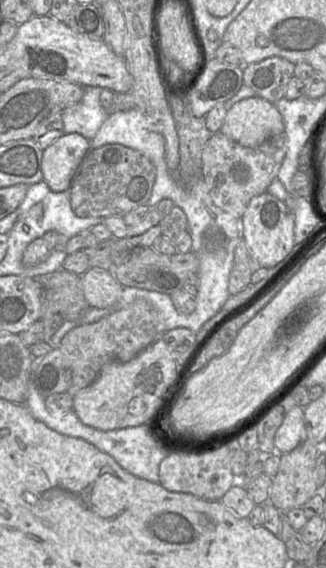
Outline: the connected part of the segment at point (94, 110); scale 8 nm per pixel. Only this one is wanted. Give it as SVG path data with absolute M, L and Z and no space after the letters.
M85 87L79 103L62 111L63 132L78 133L92 140L106 120L107 111L100 103L100 87Z

